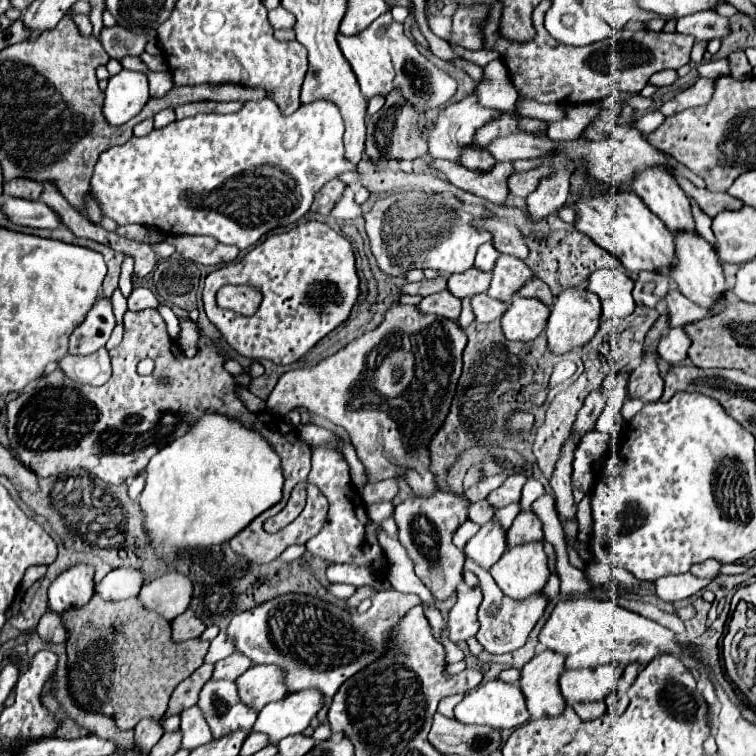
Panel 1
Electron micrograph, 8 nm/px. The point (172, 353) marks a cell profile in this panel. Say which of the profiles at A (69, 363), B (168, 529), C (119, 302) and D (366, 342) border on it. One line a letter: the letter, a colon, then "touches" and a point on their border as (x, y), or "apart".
A: touches (88, 384)
B: touches (244, 427)
C: touches (123, 315)
D: touches (274, 414)

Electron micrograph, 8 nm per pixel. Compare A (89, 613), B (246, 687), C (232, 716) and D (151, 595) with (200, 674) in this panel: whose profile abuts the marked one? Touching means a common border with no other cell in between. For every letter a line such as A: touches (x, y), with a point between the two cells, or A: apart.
A: touches (176, 686)
B: apart
C: touches (200, 691)
D: apart

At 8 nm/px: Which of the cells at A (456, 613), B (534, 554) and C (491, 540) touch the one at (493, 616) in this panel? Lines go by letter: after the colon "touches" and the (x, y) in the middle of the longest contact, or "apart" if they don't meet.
A: touches (478, 608)
B: touches (508, 595)
C: touches (477, 564)

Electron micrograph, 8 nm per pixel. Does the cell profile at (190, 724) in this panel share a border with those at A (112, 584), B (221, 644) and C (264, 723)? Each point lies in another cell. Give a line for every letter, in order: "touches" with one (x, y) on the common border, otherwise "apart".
A: apart
B: apart
C: apart

